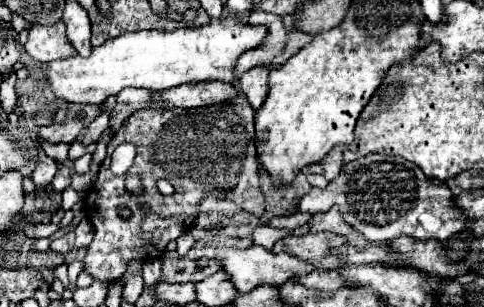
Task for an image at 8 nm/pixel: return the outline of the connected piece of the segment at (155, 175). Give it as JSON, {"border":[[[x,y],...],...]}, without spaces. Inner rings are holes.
{"border":[[[239,94],[239,96],[241,96],[241,98],[237,98],[237,100],[233,100],[233,102],[213,104],[213,106],[205,106],[205,108],[191,108],[191,110],[185,110],[185,108],[139,110],[139,112],[135,112],[133,116],[127,118],[127,126],[121,128],[121,130],[111,138],[111,142],[107,144],[107,158],[105,158],[103,164],[101,164],[99,178],[97,178],[95,186],[93,186],[93,188],[87,192],[87,196],[85,196],[85,212],[87,212],[87,218],[91,220],[91,224],[93,224],[93,230],[95,230],[93,242],[91,242],[91,246],[87,248],[87,256],[85,256],[85,272],[87,272],[89,276],[93,276],[93,278],[99,280],[99,282],[115,282],[115,280],[119,280],[119,278],[123,276],[123,272],[125,272],[129,260],[133,260],[133,258],[137,258],[137,256],[143,256],[145,260],[149,260],[149,258],[161,258],[161,256],[165,254],[165,246],[167,246],[171,240],[179,238],[179,236],[183,234],[183,230],[187,230],[187,228],[195,222],[197,210],[199,210],[199,202],[207,196],[207,186],[217,186],[217,188],[213,188],[213,190],[209,192],[211,198],[227,198],[227,200],[235,202],[237,206],[241,206],[243,210],[247,210],[249,214],[253,214],[253,216],[257,216],[257,218],[263,216],[263,212],[265,212],[265,196],[263,196],[261,186],[259,186],[259,160],[257,160],[257,152],[255,152],[255,122],[253,122],[253,120],[255,120],[255,112],[253,112],[253,108],[249,106],[247,98],[245,98],[243,94]],[[123,142],[135,142],[135,146],[137,146],[135,162],[133,162],[133,166],[127,170],[127,174],[129,174],[129,176],[135,174],[135,176],[141,178],[141,184],[143,184],[143,192],[141,192],[141,194],[131,194],[131,192],[125,188],[125,178],[127,178],[127,174],[115,176],[115,174],[109,170],[111,152],[115,150],[115,146],[119,146],[119,144],[123,144]],[[159,178],[167,178],[167,180],[175,186],[175,194],[173,194],[173,196],[161,196],[161,194],[159,194],[159,190],[157,190],[157,180],[159,180]],[[141,204],[147,204],[151,210],[149,210],[149,212],[143,212],[143,210],[141,210]],[[127,206],[133,210],[133,214],[131,214],[131,218],[121,218],[121,216],[119,216],[119,210],[121,210],[121,208],[127,208]]]}

